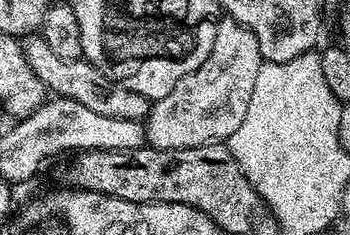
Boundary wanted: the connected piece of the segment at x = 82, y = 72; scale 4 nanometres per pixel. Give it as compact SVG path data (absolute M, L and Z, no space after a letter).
M41 36L28 37L22 47L31 67L52 95L77 100L77 104L85 104L85 108L90 108L92 112L98 112L100 116L117 116L117 120L143 122L152 108L152 99L141 96L141 92L125 88L120 82L114 82L112 78L105 76L105 72L82 57L77 60L61 60L53 52L49 52L49 44L45 44Z

